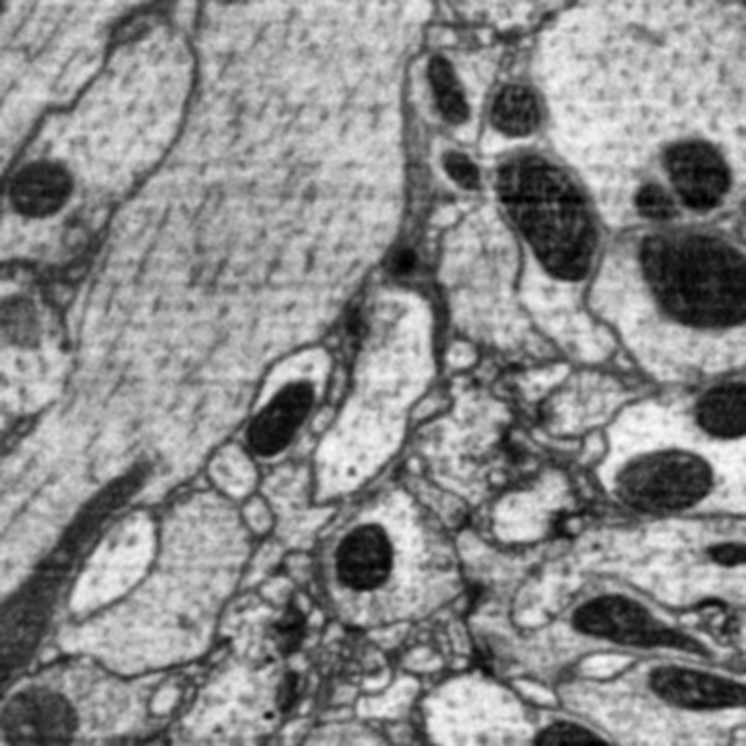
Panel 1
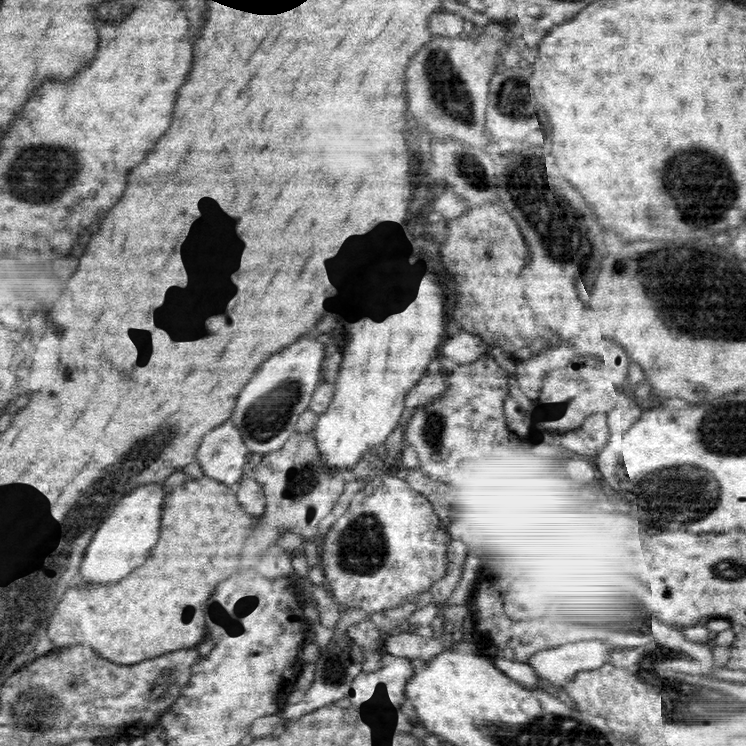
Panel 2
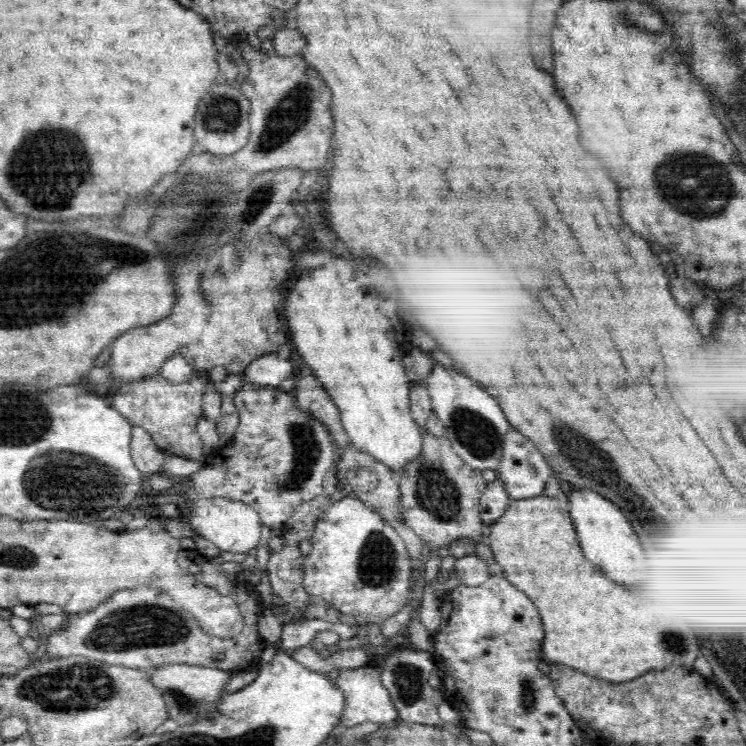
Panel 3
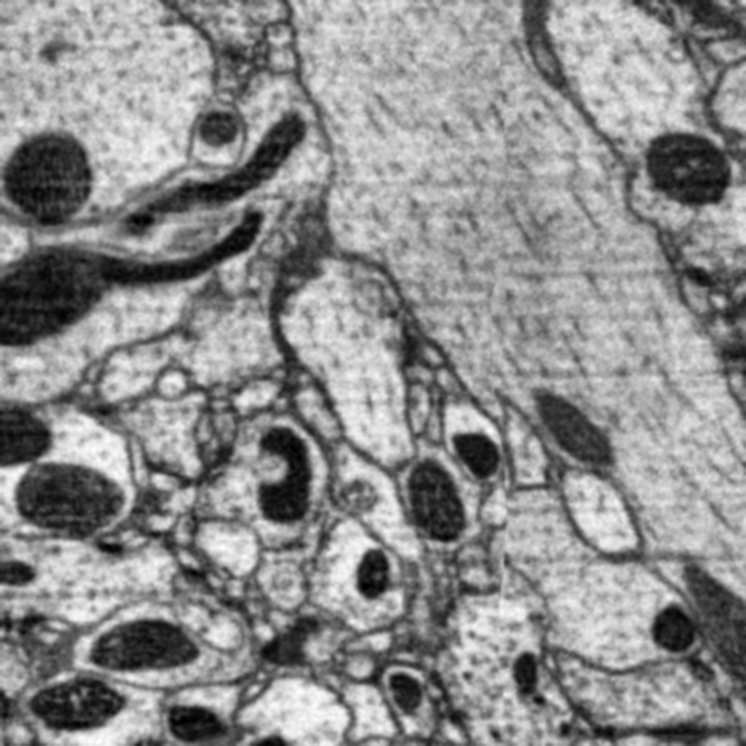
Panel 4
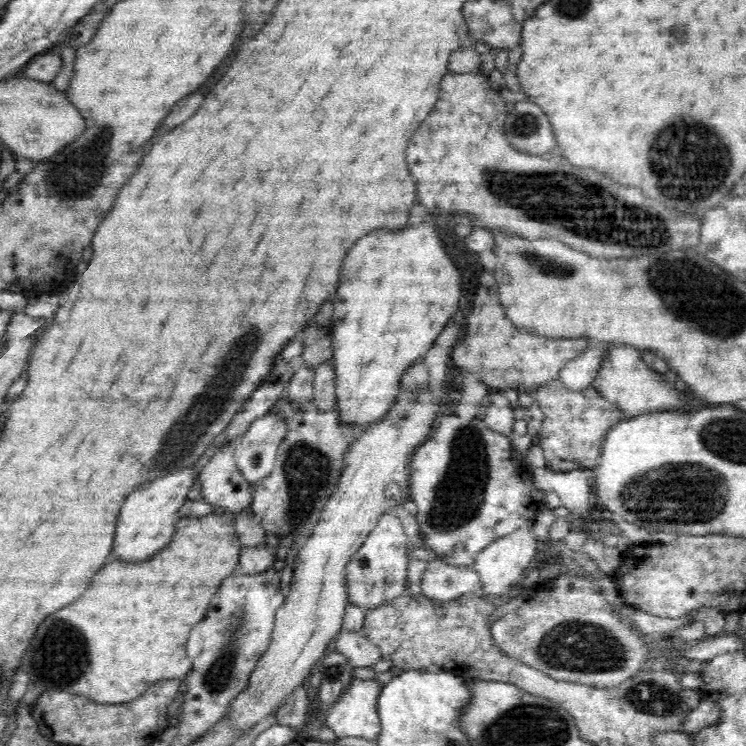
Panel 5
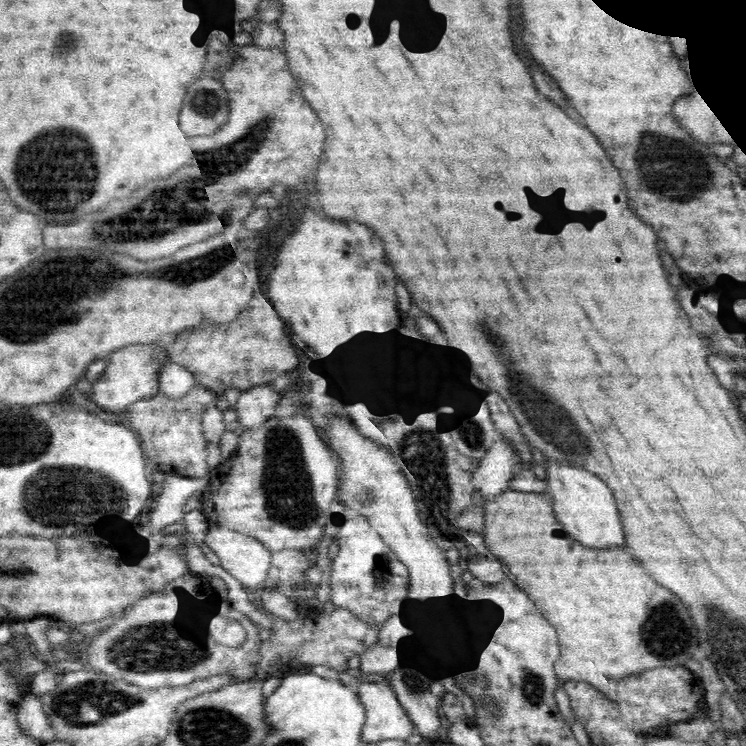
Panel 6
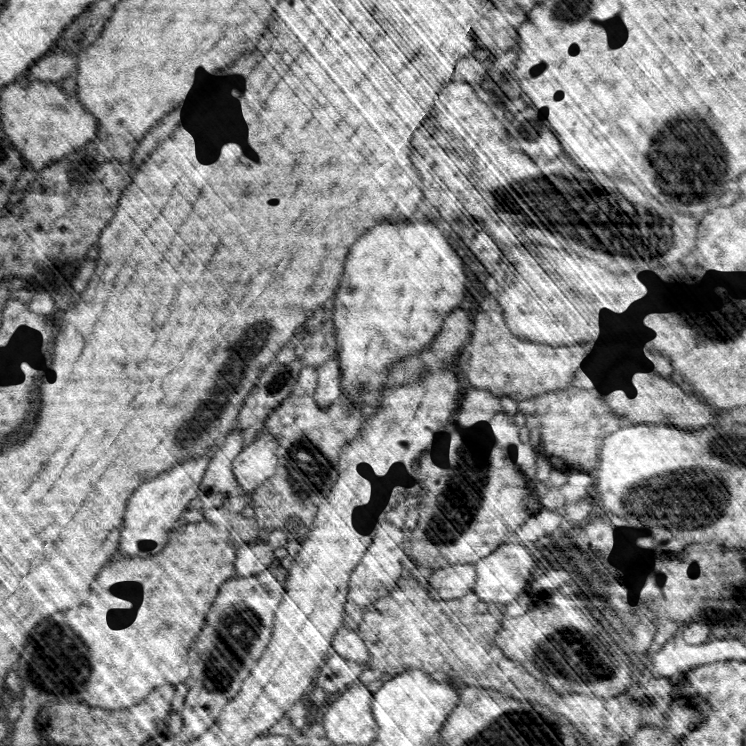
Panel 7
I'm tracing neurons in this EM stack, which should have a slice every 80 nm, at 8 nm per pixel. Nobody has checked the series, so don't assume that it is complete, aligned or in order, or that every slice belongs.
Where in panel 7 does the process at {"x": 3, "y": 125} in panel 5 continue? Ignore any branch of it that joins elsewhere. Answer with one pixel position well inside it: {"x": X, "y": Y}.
{"x": 42, "y": 123}

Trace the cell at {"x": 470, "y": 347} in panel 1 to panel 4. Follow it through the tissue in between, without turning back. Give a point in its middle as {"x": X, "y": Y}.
{"x": 259, "y": 393}

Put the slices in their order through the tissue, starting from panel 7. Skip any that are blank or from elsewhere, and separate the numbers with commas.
7, 5, 6, 4, 3, 2, 1

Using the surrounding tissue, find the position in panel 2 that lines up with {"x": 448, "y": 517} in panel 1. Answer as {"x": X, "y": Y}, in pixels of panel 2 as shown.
{"x": 445, "y": 502}

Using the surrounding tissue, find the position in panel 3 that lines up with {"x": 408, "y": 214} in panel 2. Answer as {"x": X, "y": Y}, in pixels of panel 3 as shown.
{"x": 334, "y": 229}

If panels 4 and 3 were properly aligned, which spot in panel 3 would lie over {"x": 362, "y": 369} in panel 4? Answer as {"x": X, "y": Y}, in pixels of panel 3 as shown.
{"x": 362, "y": 355}

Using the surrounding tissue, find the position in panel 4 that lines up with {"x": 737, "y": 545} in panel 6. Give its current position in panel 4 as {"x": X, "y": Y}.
{"x": 745, "y": 544}

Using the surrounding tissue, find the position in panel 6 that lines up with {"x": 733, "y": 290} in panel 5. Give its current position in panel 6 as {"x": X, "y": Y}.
{"x": 12, "y": 295}

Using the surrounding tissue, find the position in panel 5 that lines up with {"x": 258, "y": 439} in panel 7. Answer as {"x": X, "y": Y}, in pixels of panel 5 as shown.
{"x": 259, "y": 435}

